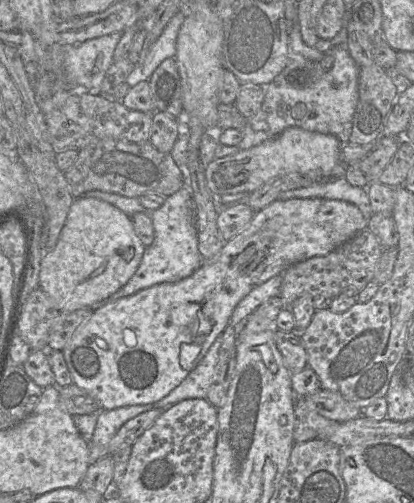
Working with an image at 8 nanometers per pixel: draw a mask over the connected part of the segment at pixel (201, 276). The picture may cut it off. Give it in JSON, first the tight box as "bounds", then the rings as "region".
{"bounds":[63,198,368,410],"region":[[[294,198],[276,200],[264,209],[255,213],[249,225],[239,232],[233,239],[226,242],[220,253],[213,260],[203,262],[189,277],[174,283],[160,283],[137,293],[108,302],[94,309],[89,318],[84,320],[74,331],[63,348],[63,356],[73,379],[73,383],[86,390],[99,404],[101,410],[112,410],[132,405],[156,403],[176,388],[186,376],[198,365],[207,351],[221,336],[229,324],[230,317],[237,304],[255,287],[266,282],[273,276],[282,274],[290,266],[316,256],[325,256],[351,239],[355,234],[366,229],[368,222],[364,219],[359,208],[349,202],[322,198]]]}

